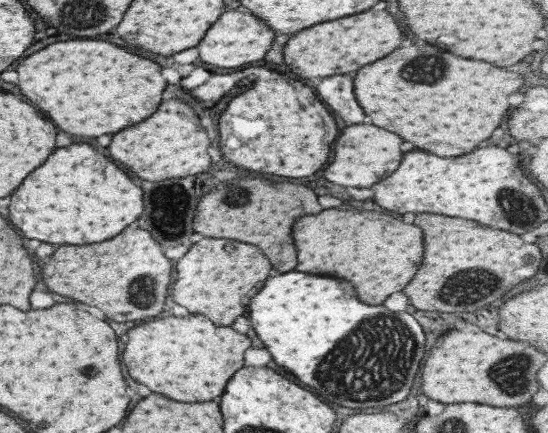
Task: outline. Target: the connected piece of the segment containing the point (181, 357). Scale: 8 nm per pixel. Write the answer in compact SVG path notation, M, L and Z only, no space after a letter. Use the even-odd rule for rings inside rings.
M189 315L189 317L181 317L181 319L165 317L165 319L147 321L143 325L129 329L121 359L123 359L131 379L135 379L137 383L143 383L153 393L165 395L173 401L195 403L195 401L209 401L223 393L227 379L239 367L243 367L243 353L249 345L251 345L251 341L245 335L235 333L231 327L215 327L203 315Z

